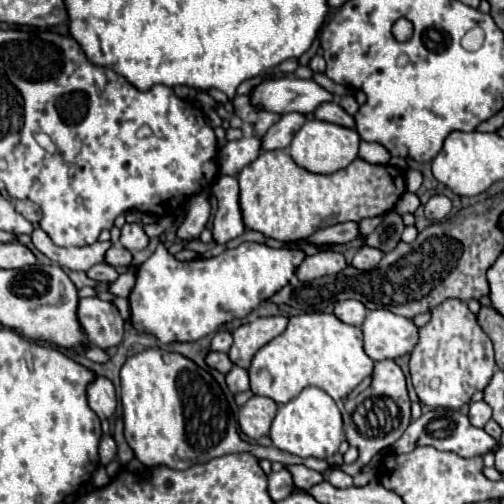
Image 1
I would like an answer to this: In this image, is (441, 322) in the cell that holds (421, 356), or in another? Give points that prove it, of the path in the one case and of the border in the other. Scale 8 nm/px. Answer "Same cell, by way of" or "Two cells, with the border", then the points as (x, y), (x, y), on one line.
Same cell, by way of (433, 341)

